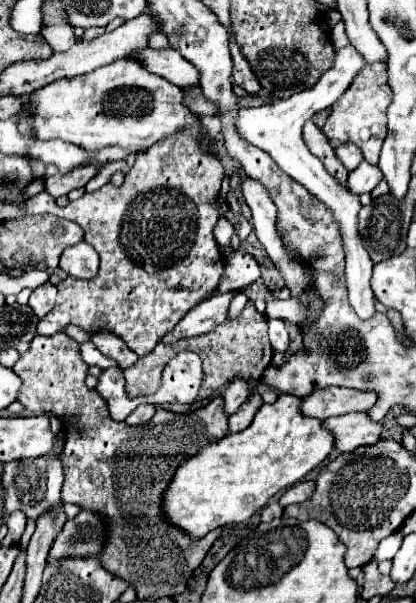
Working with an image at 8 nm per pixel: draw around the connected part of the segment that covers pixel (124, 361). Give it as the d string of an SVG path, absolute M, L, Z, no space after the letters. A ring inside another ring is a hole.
M88 332L90 334L90 342L106 356L114 358L122 370L130 368L132 364L136 364L138 356L136 352L132 352L118 336L112 336L112 332Z

